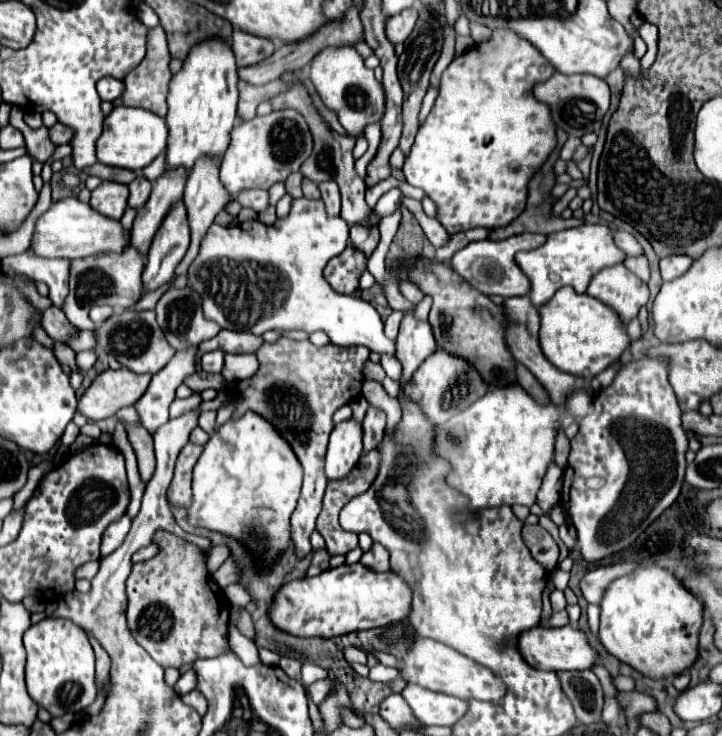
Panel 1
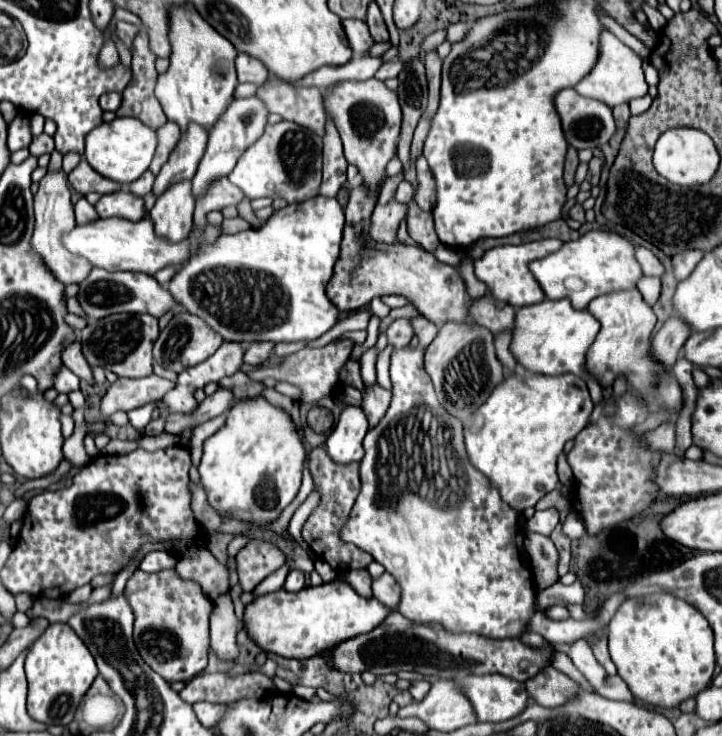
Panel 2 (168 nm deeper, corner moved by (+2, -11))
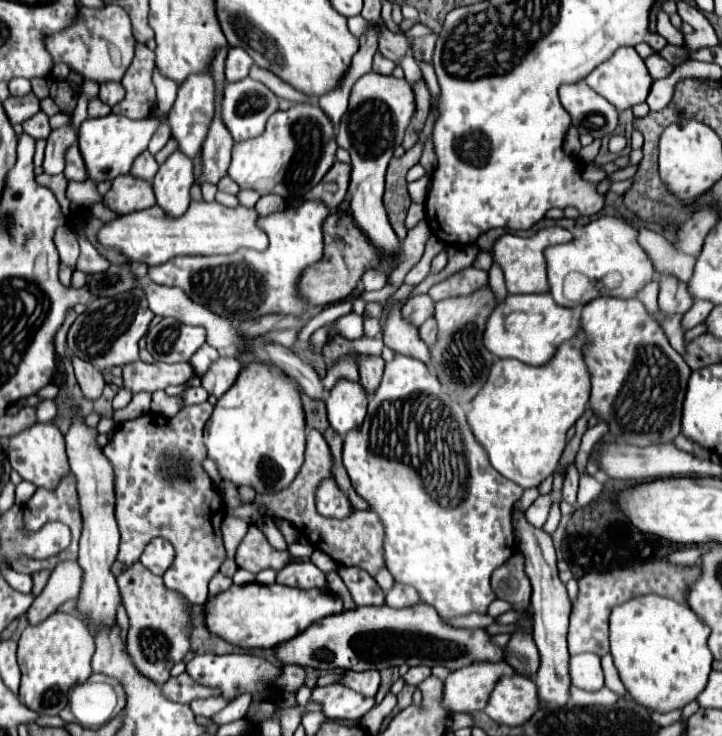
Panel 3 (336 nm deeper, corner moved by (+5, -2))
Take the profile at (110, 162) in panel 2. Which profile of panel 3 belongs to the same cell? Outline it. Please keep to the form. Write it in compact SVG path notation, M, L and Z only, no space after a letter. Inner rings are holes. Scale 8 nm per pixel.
M108 114L102 118L84 120L80 126L78 144L80 144L80 152L86 162L90 180L94 180L94 182L110 180L112 182L116 176L128 174L136 156L140 156L148 148L148 142L150 142L154 130L157 130L161 121L167 121L167 117L167 115L164 116L162 120L152 118L130 120L122 114Z

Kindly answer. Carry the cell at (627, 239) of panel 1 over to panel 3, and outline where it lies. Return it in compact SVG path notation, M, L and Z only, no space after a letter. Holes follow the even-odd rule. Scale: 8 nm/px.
M640 230L638 234L640 246L646 250L648 258L654 264L654 270L664 276L674 276L682 282L688 282L692 276L692 268L696 258L680 254L670 240L666 240L662 234L656 234L652 230Z

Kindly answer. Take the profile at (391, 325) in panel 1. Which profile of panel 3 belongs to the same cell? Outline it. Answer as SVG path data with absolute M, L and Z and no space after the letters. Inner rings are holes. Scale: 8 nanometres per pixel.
M428 294L414 296L402 306L402 314L406 322L412 322L412 326L420 326L424 320L428 320L434 314L434 302Z

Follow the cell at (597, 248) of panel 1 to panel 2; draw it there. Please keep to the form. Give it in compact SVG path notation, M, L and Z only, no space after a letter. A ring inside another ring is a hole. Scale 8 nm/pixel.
M589 231L577 241L565 243L559 251L533 261L529 267L547 299L569 299L575 309L585 309L589 301L599 295L635 289L637 281L643 277L635 259L635 247L613 231Z

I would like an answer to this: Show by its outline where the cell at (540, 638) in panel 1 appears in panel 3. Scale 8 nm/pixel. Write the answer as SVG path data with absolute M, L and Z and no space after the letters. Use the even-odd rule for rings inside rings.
M428 604L408 608L364 606L324 618L312 624L296 638L276 646L276 656L282 664L310 666L318 670L382 670L390 666L444 666L460 670L474 662L500 662L504 648L492 642L492 636L482 628L454 628L446 624Z

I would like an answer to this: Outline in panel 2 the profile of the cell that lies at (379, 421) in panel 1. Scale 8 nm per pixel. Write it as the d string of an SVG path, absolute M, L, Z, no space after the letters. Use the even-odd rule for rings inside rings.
M379 383L365 385L361 409L365 411L365 415L369 419L369 425L379 423L379 417L385 415L387 407L389 407L389 401L391 401L391 391L389 389L381 387Z

